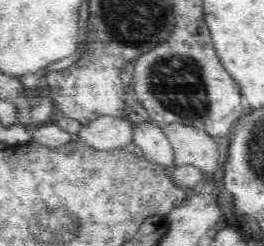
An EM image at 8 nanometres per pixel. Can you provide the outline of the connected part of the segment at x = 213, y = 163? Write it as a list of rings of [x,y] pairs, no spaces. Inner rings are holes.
[[[173,123],[163,130],[174,151],[173,166],[194,165],[206,177],[219,167],[217,138],[181,123]]]

